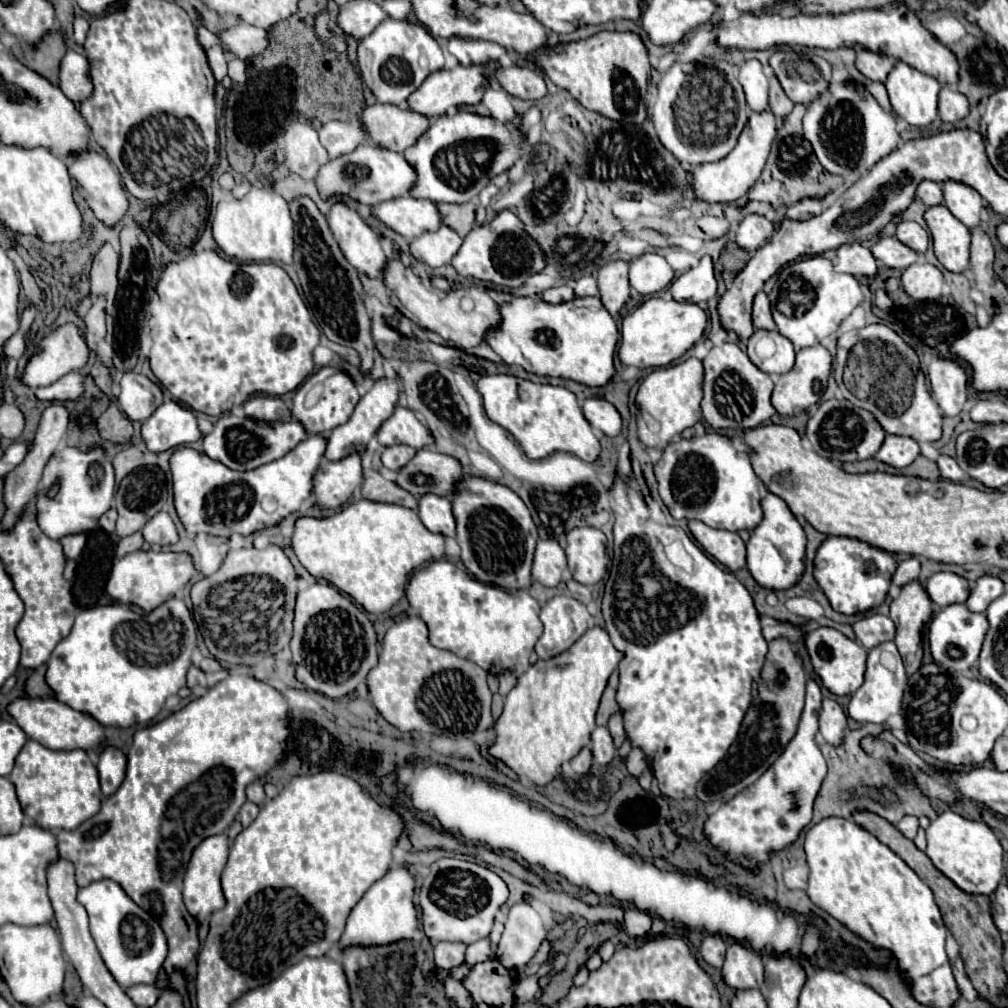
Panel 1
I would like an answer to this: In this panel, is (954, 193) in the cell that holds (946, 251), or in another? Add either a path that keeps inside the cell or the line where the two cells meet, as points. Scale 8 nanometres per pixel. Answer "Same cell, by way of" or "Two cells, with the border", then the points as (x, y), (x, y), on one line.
Two cells, with the border (944, 205), (970, 230)

